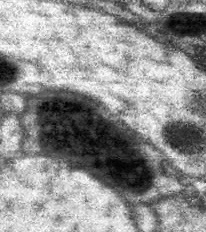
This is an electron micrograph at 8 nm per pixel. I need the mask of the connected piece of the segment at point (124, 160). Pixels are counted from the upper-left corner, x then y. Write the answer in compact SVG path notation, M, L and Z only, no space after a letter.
M50 89L47 91L36 92L36 94L29 94L29 101L27 103L28 108L21 113L27 130L27 139L24 141L22 152L48 152L50 156L68 156L70 160L80 162L80 166L82 166L82 168L102 168L102 178L104 178L104 180L108 180L108 184L111 184L114 188L118 188L119 191L122 192L123 195L126 196L127 199L132 203L155 203L156 201L169 199L170 197L177 197L178 195L184 196L184 192L186 192L186 190L184 190L184 185L187 181L182 182L164 171L164 166L162 165L164 158L162 153L150 146L150 144L142 142L134 131L130 130L124 123L120 122L120 120L118 120L116 116L114 116L106 107L96 102L96 99L78 94L76 92L70 92L62 89Z

